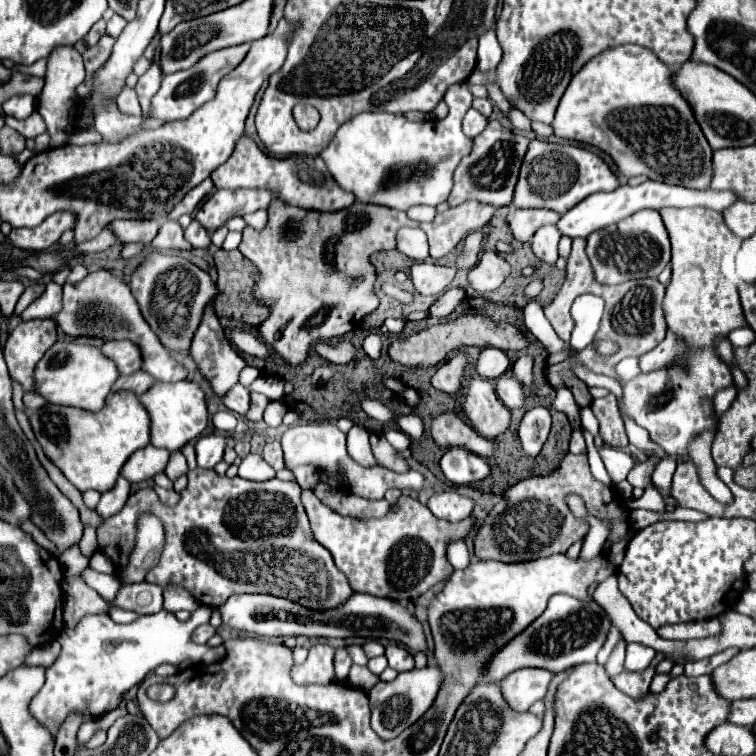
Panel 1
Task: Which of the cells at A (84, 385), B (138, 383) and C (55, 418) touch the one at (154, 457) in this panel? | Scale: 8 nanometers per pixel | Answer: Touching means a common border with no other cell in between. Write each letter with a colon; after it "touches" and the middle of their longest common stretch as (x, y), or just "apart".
A: apart
B: apart
C: touches (131, 455)

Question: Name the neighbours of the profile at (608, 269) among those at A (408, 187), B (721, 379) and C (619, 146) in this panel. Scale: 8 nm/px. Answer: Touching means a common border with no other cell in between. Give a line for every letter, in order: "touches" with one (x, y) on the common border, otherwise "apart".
A: apart
B: touches (668, 235)
C: apart

